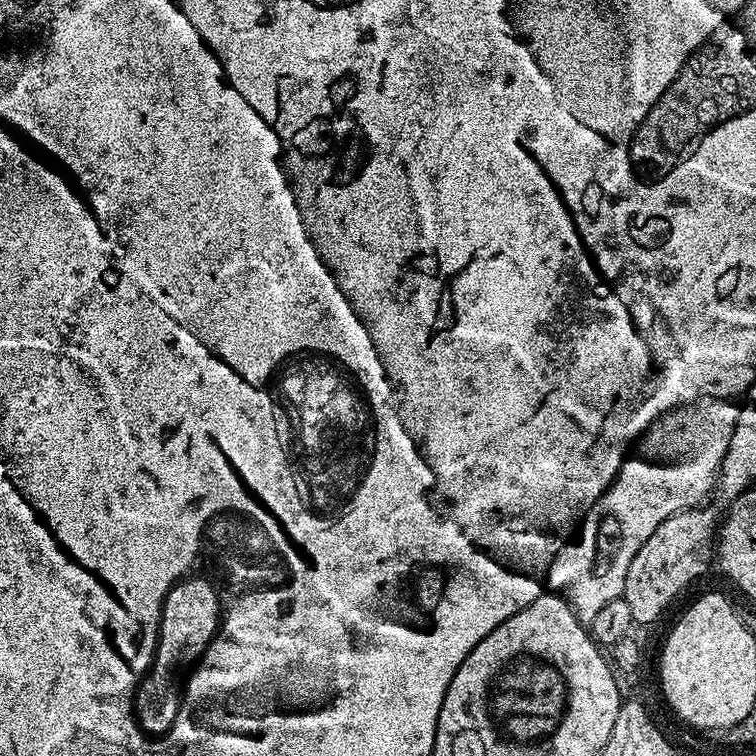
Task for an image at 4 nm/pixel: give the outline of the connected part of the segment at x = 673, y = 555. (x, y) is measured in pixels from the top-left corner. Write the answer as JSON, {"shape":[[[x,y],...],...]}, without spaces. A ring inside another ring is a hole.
{"shape":[[[697,506],[685,508],[684,511],[673,514],[666,518],[664,522],[647,538],[642,546],[642,550],[638,550],[638,554],[634,554],[634,562],[630,562],[630,570],[626,574],[626,586],[624,587],[624,600],[630,602],[630,610],[634,610],[634,618],[640,616],[636,624],[640,626],[648,626],[651,620],[656,620],[664,612],[664,607],[687,586],[691,580],[696,580],[708,568],[708,563],[713,563],[714,549],[718,544],[718,536],[715,531],[704,528],[711,518],[712,512],[708,506]]]}

